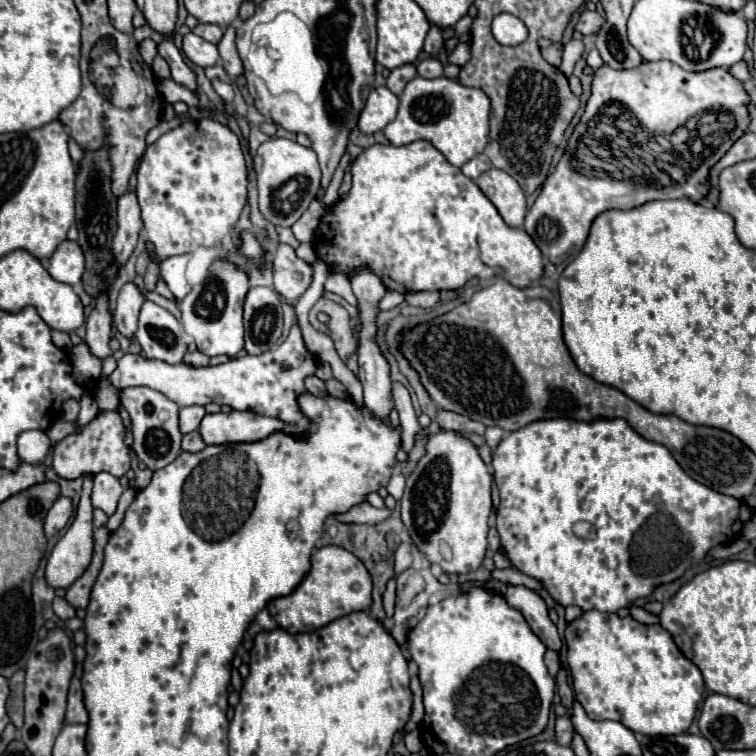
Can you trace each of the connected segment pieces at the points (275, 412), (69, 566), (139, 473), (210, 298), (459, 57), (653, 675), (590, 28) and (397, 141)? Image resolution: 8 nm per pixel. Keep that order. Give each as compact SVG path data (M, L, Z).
M293 325L289 337L277 347L271 347L261 355L243 355L239 359L229 359L227 363L209 367L195 367L189 363L169 365L165 361L147 359L143 355L125 353L117 361L117 369L107 379L113 387L151 387L175 401L179 407L219 403L237 411L253 411L257 415L277 417L285 423L299 423L303 421L303 415L297 407L297 395L305 391L303 379L313 373L315 357L307 351L299 325Z
M87 473L83 477L83 491L81 491L81 501L77 505L77 515L75 515L71 527L67 529L67 533L53 547L51 557L47 561L47 567L45 567L47 585L51 585L53 589L57 589L57 587L67 589L75 579L79 579L85 573L85 569L91 563L91 553L93 553L93 525L91 525L93 507L91 507L91 489L93 489L93 475Z
M132 449L130 450L130 457L131 457L132 468L135 472L135 478L132 481L131 486L136 490L141 490L150 483L153 472L147 468L140 469L138 467L137 464L138 457Z
M213 261L209 275L203 283L195 285L191 293L181 301L181 323L187 335L197 343L197 349L205 355L235 357L243 351L243 301L249 293L249 275L233 261Z
M457 43L455 49L449 53L449 63L455 65L465 65L469 61L469 43Z
M587 611L579 619L567 623L567 667L571 673L571 687L575 699L583 705L585 713L599 719L613 719L641 735L679 735L685 733L697 713L697 701L701 701L705 685L697 665L687 659L669 631L659 625L641 625L631 615L619 617L617 613Z
M585 9L579 15L579 21L575 25L575 31L583 33L583 35L589 35L589 33L597 33L597 27L601 27L601 15L597 11Z
M413 77L399 95L397 117L383 129L393 145L407 145L417 139L431 141L451 165L461 167L473 155L483 153L489 141L489 97L483 89L465 87L447 77Z

